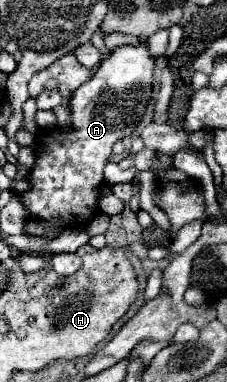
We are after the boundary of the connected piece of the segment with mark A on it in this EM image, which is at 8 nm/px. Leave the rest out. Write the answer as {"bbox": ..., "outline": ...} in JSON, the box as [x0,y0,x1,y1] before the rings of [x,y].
{"bbox":[24,41,156,227],"outline":[[[146,41],[116,47],[96,67],[92,79],[74,91],[70,101],[74,129],[36,135],[42,151],[38,153],[34,169],[28,175],[32,189],[24,193],[24,205],[30,215],[48,221],[58,219],[52,221],[56,227],[70,227],[90,221],[98,209],[94,189],[102,183],[102,169],[112,155],[112,145],[134,135],[146,107],[150,105],[154,91],[154,69],[156,57],[150,55]]]}

